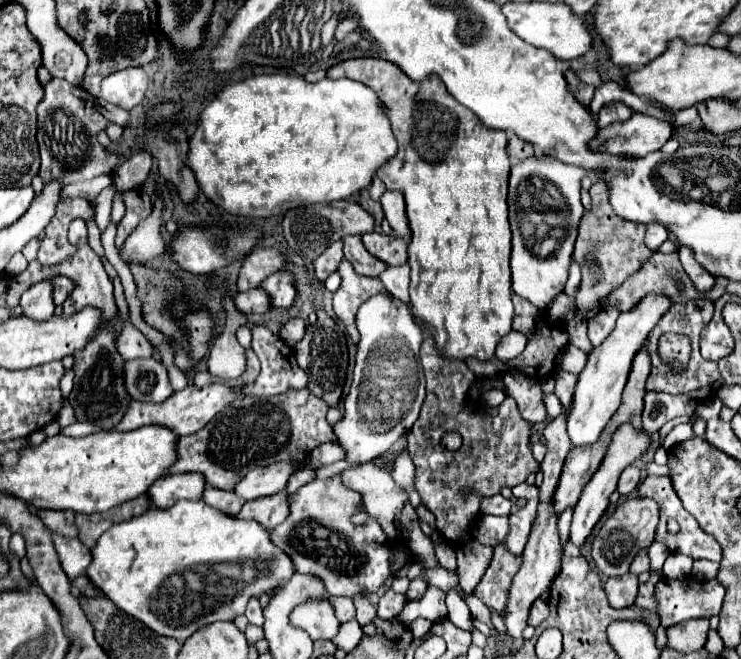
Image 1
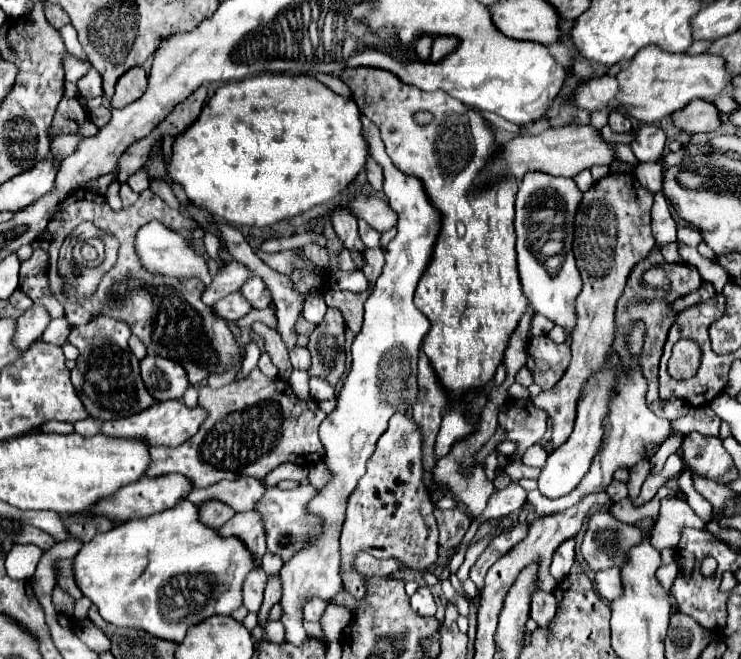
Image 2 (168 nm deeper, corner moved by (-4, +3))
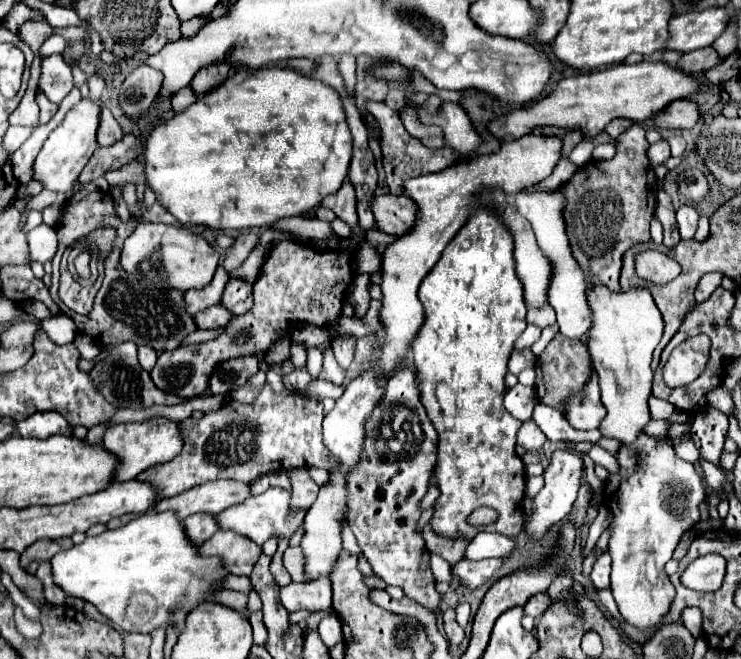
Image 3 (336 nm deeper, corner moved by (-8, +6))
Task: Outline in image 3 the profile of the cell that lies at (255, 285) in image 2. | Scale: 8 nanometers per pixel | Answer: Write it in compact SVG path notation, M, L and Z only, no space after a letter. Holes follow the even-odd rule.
M230 280L224 288L220 304L232 312L232 316L240 316L252 306L252 284L244 280Z

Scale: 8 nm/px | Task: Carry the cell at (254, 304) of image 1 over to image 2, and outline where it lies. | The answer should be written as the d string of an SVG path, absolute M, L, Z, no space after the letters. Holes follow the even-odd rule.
M240 293L226 295L226 299L220 299L214 305L214 313L220 315L222 319L226 319L226 321L238 321L240 317L248 315L250 311L252 311L252 305Z

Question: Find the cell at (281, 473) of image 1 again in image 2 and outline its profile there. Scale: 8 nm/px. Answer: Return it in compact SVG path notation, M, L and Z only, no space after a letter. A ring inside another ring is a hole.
M238 477L232 481L222 481L216 483L214 487L206 487L206 489L194 489L190 491L188 499L194 505L200 505L206 499L218 499L226 505L230 505L234 511L250 511L254 509L254 505L264 497L266 491L266 483L262 479L256 477Z

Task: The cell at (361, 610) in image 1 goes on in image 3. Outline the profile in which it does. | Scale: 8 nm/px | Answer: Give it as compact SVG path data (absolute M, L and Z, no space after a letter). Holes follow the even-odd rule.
M402 364L386 380L384 394L364 426L368 428L360 460L346 476L346 520L372 570L388 586L402 588L404 596L438 614L440 594L434 590L430 554L422 534L416 530L422 514L418 502L428 490L428 480L436 464L438 434L424 412L416 388L416 374L410 366Z

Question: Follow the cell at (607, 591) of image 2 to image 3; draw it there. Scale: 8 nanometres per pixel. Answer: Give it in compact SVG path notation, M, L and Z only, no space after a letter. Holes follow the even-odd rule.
M604 554L604 556L600 556L600 558L594 562L592 582L594 582L594 586L596 586L598 590L610 586L610 554Z

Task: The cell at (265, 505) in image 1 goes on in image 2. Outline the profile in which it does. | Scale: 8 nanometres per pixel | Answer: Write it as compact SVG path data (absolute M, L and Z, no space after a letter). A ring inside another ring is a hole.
M246 511L236 513L226 525L220 527L222 535L238 535L258 559L266 553L266 531L264 531L264 519L258 511Z

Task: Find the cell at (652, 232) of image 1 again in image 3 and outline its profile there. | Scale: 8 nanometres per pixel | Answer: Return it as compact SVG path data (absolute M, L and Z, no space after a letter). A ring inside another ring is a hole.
M684 204L676 210L676 220L678 220L678 226L680 226L682 240L694 238L694 232L698 228L698 216L700 216L698 210L694 206L688 206L688 204Z

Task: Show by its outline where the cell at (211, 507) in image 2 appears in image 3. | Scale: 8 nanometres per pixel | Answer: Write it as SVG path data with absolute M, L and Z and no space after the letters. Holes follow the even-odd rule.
M190 516L182 524L184 524L188 540L196 546L204 544L218 530L218 524L216 524L214 516Z

